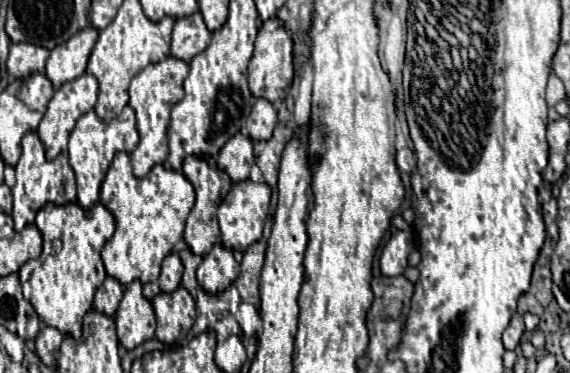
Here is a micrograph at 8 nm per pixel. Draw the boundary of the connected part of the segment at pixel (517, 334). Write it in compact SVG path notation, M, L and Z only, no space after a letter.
M514 314L510 320L510 326L506 328L502 340L504 340L504 348L506 350L516 350L516 346L520 344L520 338L524 334L524 320L520 314Z

